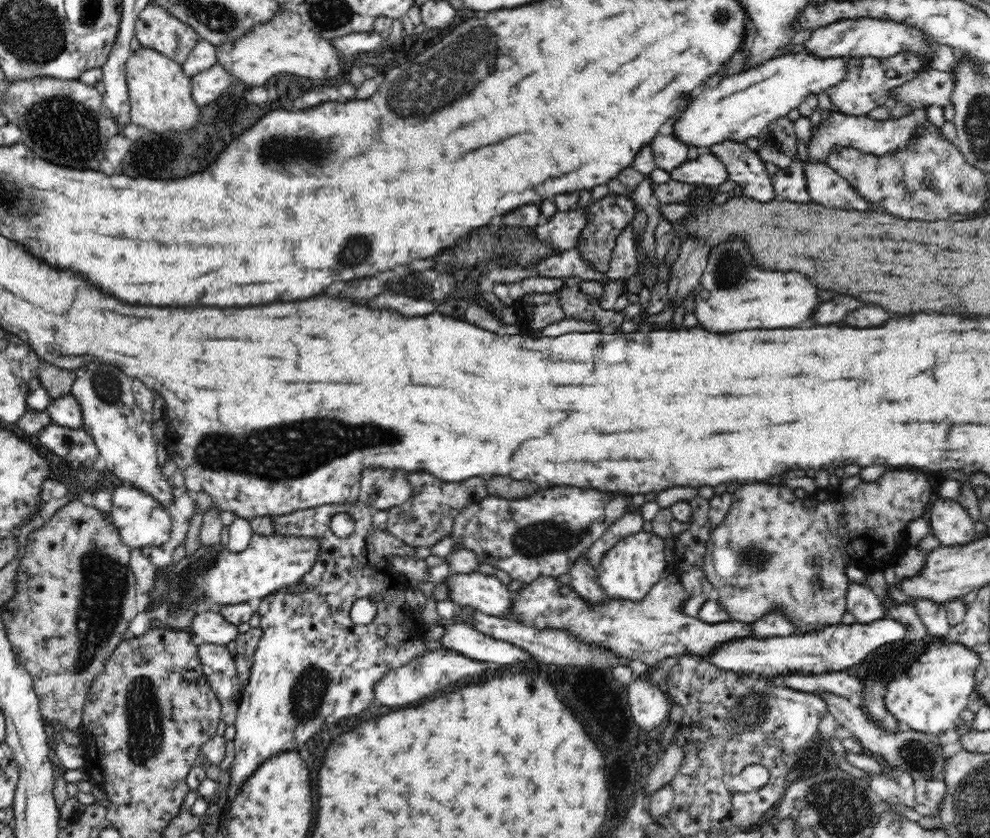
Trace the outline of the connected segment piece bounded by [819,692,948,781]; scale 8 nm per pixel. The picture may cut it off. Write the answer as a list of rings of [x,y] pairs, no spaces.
[[[820,692],[828,701],[828,710],[838,720],[840,725],[846,726],[853,737],[861,745],[864,752],[880,756],[890,768],[900,768],[902,772],[910,774],[912,778],[924,778],[924,780],[946,780],[946,760],[942,745],[938,743],[938,735],[923,733],[909,729],[908,731],[897,731],[891,734],[882,734],[882,728],[869,718],[862,706],[853,706],[846,697],[838,696],[830,692]]]

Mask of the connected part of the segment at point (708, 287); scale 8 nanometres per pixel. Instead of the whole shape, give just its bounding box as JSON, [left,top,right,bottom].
[694,236,820,332]

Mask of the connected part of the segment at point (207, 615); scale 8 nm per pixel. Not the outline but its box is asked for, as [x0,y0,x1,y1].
[188,608,240,646]

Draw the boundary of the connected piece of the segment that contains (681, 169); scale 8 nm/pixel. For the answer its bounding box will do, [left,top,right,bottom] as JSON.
[670,151,729,187]

